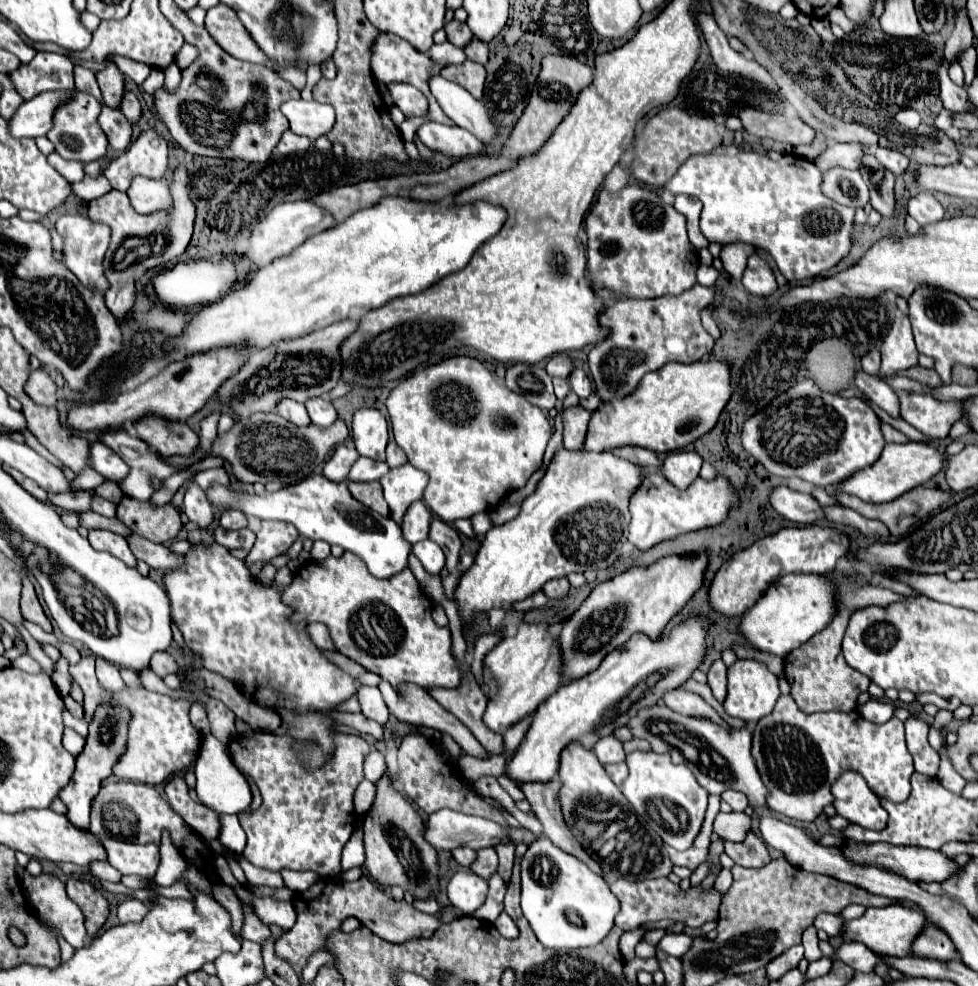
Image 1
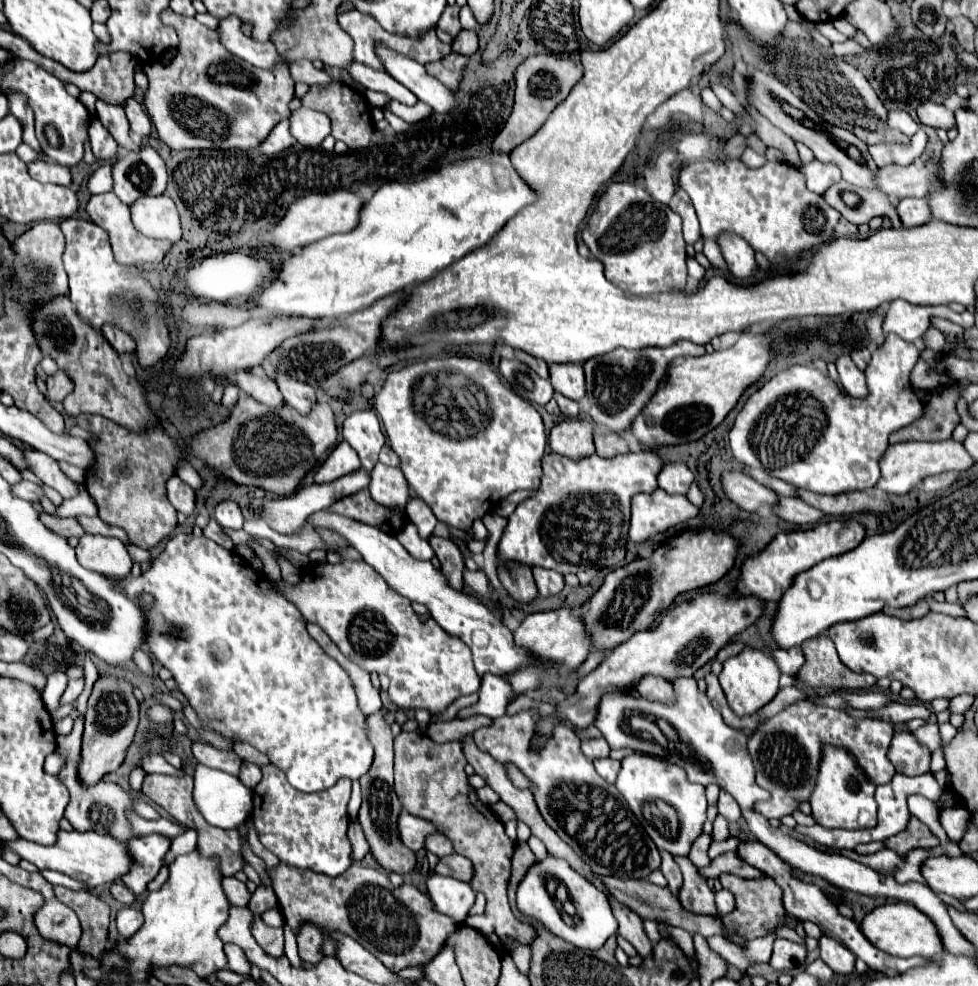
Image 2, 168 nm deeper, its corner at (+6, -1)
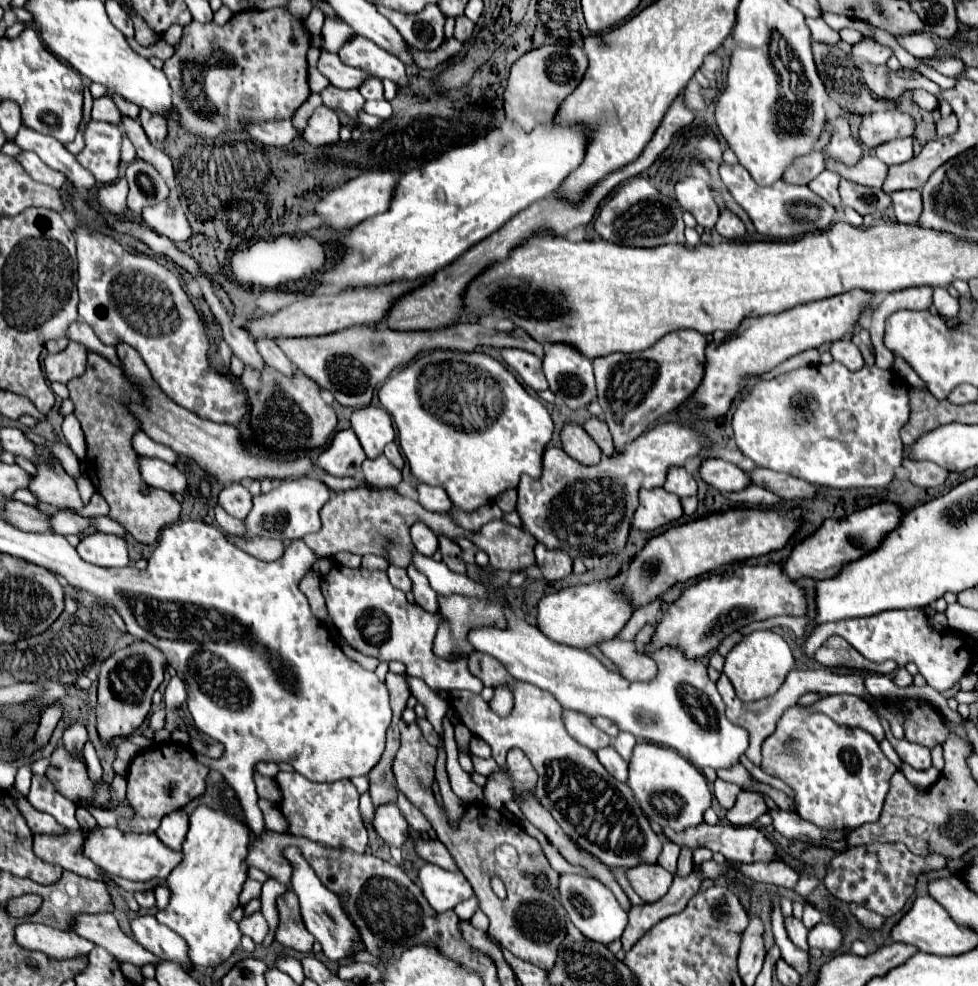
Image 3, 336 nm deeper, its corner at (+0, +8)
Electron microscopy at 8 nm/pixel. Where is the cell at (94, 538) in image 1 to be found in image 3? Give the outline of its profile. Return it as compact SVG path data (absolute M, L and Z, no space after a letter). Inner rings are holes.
M89 534L77 546L79 556L95 566L125 568L129 564L127 542L115 534Z

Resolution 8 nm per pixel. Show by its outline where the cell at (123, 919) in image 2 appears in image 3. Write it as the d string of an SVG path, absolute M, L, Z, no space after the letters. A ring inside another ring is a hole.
M139 914L131 920L131 930L135 940L141 946L147 946L153 954L159 954L165 960L171 962L187 962L187 942L157 922L155 916L151 914Z

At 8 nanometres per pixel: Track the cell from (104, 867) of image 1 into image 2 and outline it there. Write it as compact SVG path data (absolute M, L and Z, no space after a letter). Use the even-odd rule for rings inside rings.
M113 883L111 885L111 893L113 893L113 897L117 899L117 901L121 901L123 905L133 905L135 903L135 895L123 885L123 883Z

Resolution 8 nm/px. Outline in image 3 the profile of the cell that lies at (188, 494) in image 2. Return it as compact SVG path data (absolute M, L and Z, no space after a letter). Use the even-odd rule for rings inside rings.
M141 458L141 476L149 486L167 490L171 494L187 492L187 476L175 464L167 464L159 458Z

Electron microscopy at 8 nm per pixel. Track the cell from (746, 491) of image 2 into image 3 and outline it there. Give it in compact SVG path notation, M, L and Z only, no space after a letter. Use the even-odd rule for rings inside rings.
M707 458L701 462L701 478L723 494L741 492L751 484L747 472L743 472L739 466L731 462L717 460L717 458Z

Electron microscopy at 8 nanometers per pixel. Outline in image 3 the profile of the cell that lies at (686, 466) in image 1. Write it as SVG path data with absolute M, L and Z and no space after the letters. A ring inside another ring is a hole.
M671 466L669 472L667 472L665 490L685 498L685 496L697 494L697 482L695 482L695 478L683 466Z

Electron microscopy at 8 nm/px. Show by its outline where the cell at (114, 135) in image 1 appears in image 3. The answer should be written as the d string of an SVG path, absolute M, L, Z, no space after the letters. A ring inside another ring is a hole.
M93 120L87 124L85 154L77 154L77 158L97 178L99 184L109 184L117 180L121 138L121 130L115 124Z

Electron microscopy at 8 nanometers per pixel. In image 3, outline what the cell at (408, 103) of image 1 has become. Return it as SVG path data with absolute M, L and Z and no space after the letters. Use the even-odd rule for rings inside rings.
M355 36L337 54L343 64L355 66L355 68L359 68L375 78L381 78L381 80L389 78L401 88L409 86L409 78L405 74L403 62L399 62L399 58L381 50L379 46L375 46L375 42L363 38L363 36Z

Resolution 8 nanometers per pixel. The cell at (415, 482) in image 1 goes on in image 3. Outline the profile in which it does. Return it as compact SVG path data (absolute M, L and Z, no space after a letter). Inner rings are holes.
M383 454L379 458L373 458L373 460L367 458L363 462L363 476L371 486L377 486L377 488L391 488L403 480L401 470L395 468Z

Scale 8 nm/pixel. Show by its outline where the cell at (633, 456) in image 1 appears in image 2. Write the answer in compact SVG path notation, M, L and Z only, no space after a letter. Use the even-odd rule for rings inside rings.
M607 431L607 433L595 433L595 449L597 449L597 455L601 457L615 457L615 455L621 455L621 453L629 453L629 447L625 443L625 439L613 431Z

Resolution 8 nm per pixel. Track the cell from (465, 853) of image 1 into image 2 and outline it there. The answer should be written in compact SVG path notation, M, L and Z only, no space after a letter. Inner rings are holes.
M433 833L433 835L427 835L425 839L425 849L435 853L437 857L445 857L445 855L451 855L453 853L453 847L451 847L451 841L447 837L443 837L441 833Z

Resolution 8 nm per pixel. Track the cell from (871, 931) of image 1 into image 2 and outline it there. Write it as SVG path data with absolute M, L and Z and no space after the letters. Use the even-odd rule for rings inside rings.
M899 901L899 903L887 903L883 907L877 907L873 913L869 913L863 919L861 931L875 947L895 957L919 955L925 959L935 959L937 955L943 953L941 935L937 935L935 923L923 911L917 911L917 907L913 907L911 903Z

